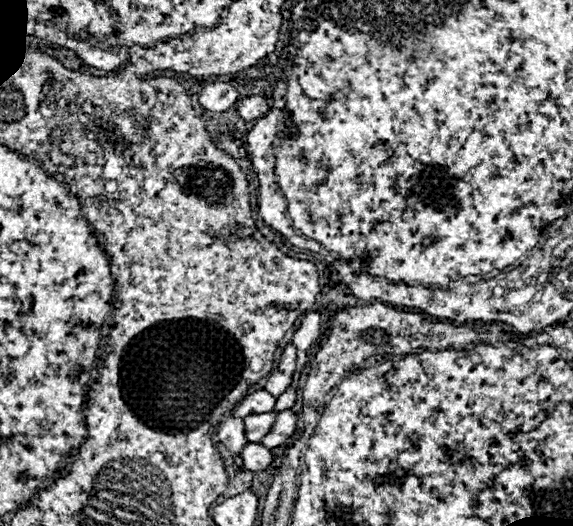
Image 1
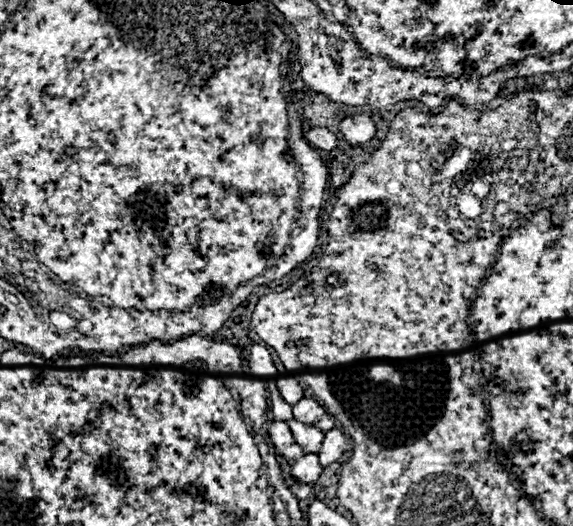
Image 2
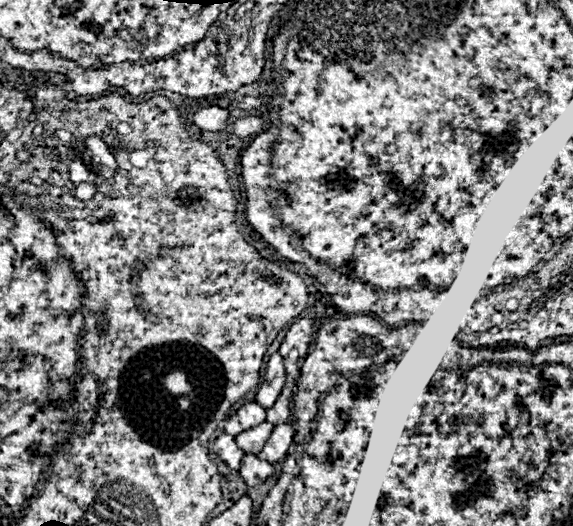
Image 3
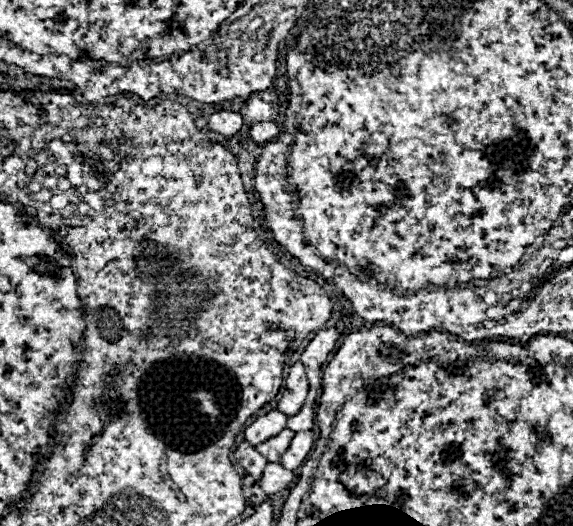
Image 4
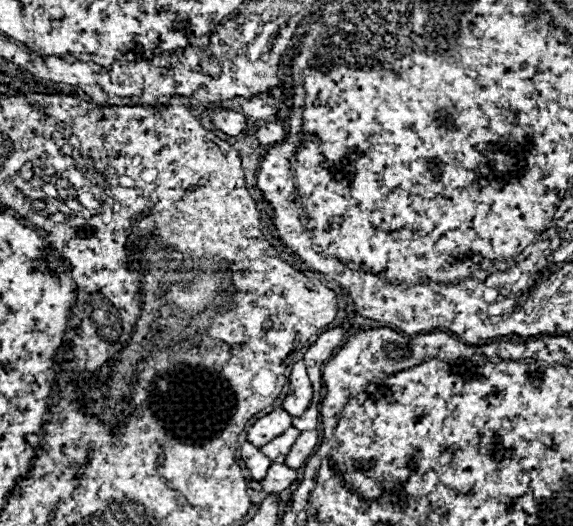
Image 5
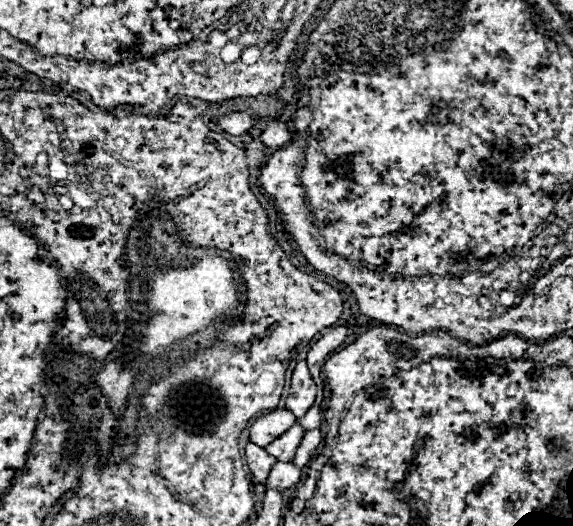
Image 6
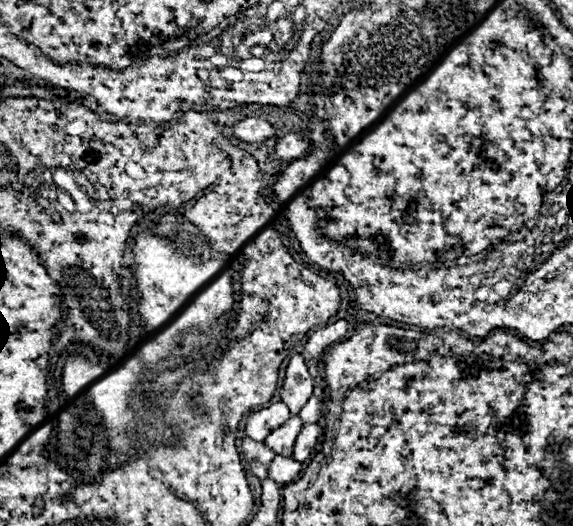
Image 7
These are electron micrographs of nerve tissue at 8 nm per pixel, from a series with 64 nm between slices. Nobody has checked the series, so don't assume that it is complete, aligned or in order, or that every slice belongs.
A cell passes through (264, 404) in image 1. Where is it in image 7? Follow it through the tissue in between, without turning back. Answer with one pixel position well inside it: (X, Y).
(259, 426)

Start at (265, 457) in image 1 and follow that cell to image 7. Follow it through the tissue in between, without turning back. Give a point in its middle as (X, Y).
(283, 469)

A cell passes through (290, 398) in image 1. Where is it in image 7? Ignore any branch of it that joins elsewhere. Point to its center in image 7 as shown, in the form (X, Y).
(310, 414)

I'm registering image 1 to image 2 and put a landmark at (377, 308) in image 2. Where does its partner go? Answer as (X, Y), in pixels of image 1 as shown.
(198, 272)

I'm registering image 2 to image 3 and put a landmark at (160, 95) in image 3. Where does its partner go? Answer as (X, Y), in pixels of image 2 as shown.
(405, 106)

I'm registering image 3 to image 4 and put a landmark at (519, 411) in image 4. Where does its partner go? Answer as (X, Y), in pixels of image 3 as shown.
(531, 417)

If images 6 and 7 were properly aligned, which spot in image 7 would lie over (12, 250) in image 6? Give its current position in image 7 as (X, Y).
(18, 257)

